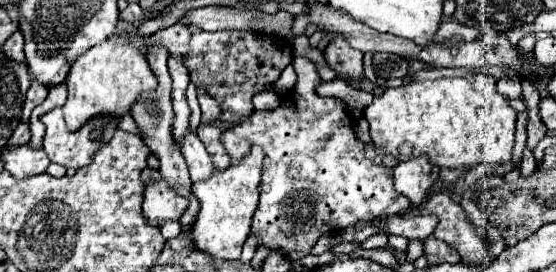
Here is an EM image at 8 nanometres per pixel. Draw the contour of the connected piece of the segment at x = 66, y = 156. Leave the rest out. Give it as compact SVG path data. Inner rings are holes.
M61 107L45 113L45 115L41 117L41 121L43 121L45 127L47 127L45 139L43 139L43 149L45 149L45 153L49 155L49 159L51 159L53 163L61 163L61 165L65 165L65 167L75 167L75 169L83 167L83 165L89 165L89 163L93 161L95 151L97 151L101 145L109 143L111 137L113 137L113 133L119 129L117 117L93 117L93 121L87 121L85 125L81 125L81 129L69 131L67 125L65 125L65 117L63 117Z

